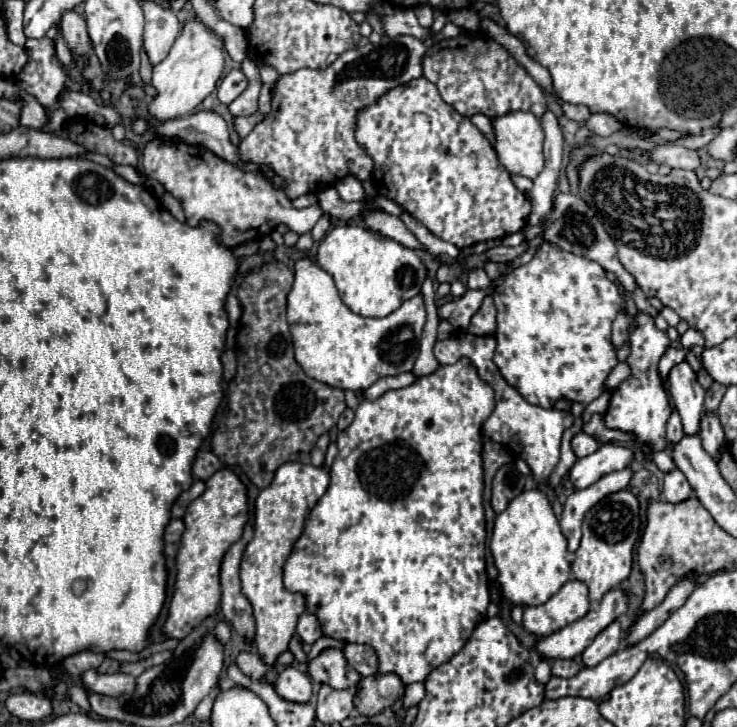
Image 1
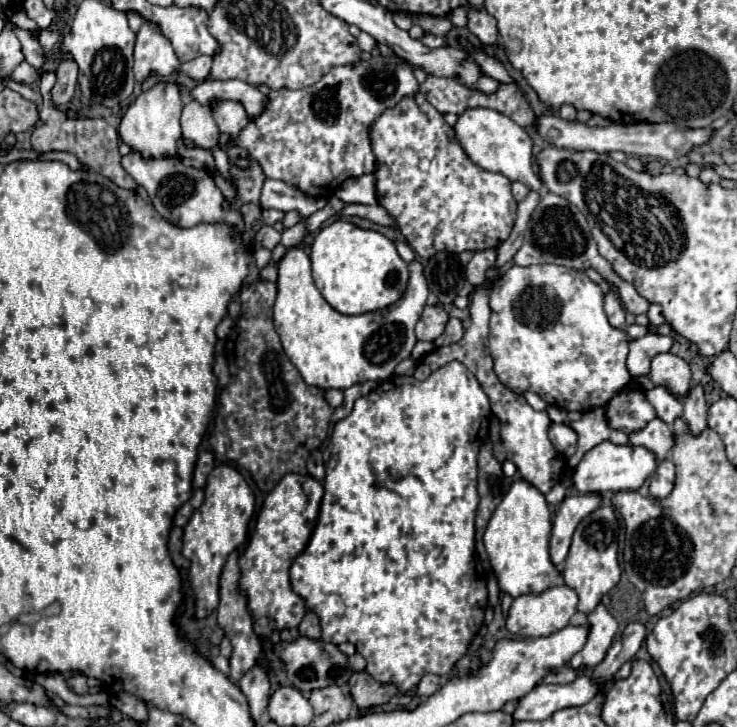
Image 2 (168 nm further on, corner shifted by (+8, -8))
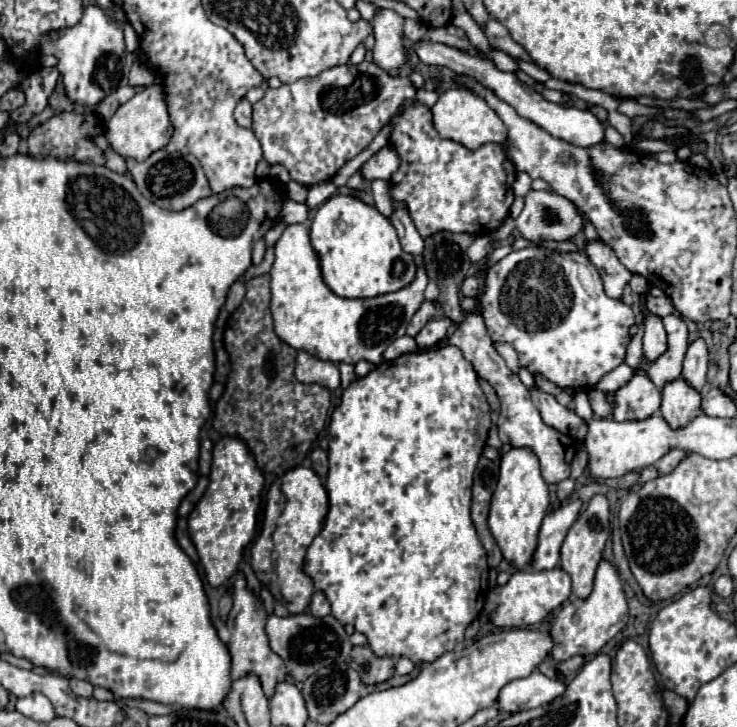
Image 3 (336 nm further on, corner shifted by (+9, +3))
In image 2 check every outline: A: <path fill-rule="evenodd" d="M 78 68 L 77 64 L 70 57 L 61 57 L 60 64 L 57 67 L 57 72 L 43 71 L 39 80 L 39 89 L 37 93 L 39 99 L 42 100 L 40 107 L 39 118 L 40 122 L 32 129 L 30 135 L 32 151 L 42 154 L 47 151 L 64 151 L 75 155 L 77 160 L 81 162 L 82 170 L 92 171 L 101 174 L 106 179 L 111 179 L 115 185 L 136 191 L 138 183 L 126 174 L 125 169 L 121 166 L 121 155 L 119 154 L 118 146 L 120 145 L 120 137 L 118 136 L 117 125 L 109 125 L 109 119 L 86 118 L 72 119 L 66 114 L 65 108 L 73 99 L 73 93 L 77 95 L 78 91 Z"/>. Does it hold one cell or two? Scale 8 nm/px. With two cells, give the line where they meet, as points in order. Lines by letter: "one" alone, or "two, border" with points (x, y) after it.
A: two, border (56, 72), (56, 79), (49, 93), (52, 103), (60, 108)

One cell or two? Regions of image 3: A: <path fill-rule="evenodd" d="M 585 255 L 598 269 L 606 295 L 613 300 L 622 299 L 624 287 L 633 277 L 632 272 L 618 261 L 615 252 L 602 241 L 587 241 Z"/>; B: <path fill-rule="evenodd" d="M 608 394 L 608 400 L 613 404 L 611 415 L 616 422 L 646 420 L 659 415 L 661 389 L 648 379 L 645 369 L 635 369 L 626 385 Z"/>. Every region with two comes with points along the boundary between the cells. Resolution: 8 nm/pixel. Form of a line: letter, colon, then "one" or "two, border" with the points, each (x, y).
A: one
B: one

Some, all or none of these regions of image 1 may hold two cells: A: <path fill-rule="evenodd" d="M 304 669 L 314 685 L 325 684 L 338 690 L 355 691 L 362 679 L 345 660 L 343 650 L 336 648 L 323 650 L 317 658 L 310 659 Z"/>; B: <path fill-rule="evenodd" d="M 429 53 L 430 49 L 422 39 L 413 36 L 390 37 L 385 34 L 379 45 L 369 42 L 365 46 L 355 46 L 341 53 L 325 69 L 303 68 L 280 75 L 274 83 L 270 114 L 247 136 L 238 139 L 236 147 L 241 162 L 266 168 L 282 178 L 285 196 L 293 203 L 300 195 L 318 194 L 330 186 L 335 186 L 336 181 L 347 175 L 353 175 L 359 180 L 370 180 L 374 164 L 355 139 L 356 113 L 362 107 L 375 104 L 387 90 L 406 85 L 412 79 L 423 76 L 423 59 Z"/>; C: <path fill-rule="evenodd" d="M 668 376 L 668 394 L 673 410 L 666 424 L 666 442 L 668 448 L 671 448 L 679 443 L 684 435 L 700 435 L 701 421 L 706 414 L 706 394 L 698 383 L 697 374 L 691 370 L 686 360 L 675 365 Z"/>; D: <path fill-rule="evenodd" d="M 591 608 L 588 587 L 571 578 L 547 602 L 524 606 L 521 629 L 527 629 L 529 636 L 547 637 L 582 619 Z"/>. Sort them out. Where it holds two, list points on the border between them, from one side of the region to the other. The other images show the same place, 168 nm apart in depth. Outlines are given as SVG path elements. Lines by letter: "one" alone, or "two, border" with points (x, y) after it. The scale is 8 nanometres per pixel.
A: one
B: one
C: two, border (673, 409), (679, 416), (684, 434)
D: one

